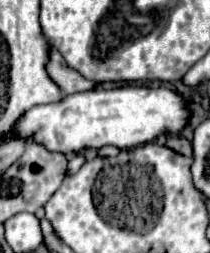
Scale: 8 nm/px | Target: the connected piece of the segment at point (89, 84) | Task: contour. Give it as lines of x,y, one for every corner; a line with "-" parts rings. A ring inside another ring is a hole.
51,45
49,47
49,61
47,61
47,75
59,85
63,93
79,93
95,89
97,85
85,77
81,77
77,71
69,69
61,57
61,53

